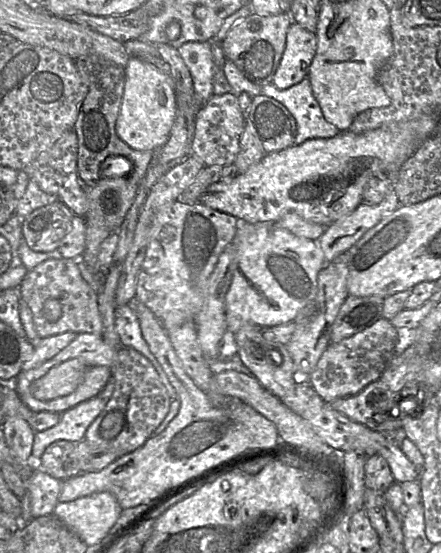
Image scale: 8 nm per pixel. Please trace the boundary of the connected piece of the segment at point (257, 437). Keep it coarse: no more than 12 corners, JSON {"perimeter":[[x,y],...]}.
{"perimeter":[[136,297],[144,341],[179,411],[101,471],[62,480],[59,502],[110,492],[122,509],[245,450],[276,454],[270,420],[214,407]]}

